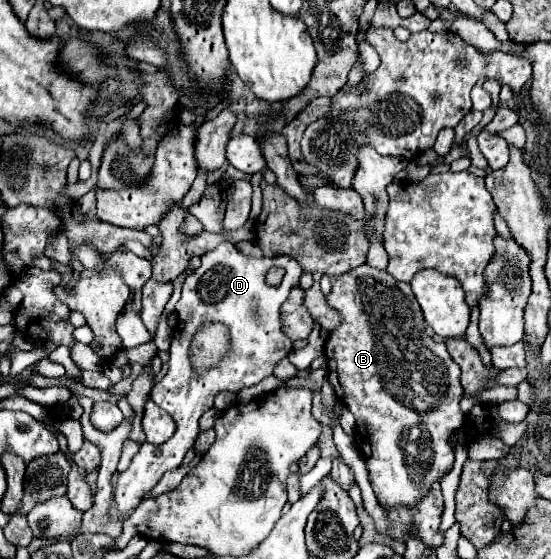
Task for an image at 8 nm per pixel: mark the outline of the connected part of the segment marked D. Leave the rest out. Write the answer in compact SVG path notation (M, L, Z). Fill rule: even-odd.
M220 243L214 251L204 253L202 265L186 277L182 287L182 297L176 303L178 325L172 333L170 361L168 361L170 367L164 379L156 383L150 395L150 399L158 407L162 407L172 415L176 423L176 433L172 435L172 439L168 439L162 445L144 443L140 451L134 455L130 467L124 473L120 473L114 497L122 519L126 519L132 513L132 509L140 503L142 495L150 491L168 469L180 467L186 451L192 449L194 439L200 431L198 419L202 417L202 413L212 409L214 397L220 391L238 393L244 387L260 383L264 377L272 375L274 365L292 351L292 341L286 337L280 319L280 305L286 301L288 281L282 281L280 287L268 287L264 283L264 275L268 273L270 267L274 267L274 263L284 263L282 267L286 269L288 277L288 259L292 257L278 255L268 259L256 259L240 253L238 247L232 243ZM210 321L220 321L228 325L232 351L224 357L222 363L210 368L204 375L194 375L188 359L188 347L196 329Z

